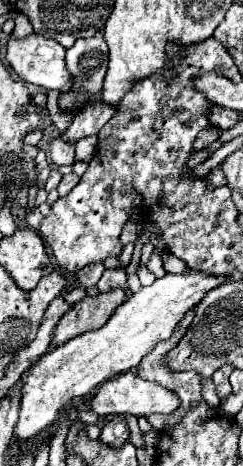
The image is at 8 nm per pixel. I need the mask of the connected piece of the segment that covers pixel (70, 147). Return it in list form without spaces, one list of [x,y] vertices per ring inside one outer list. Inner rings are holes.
[[[62,138],[52,140],[50,144],[50,162],[54,166],[68,166],[74,164],[74,144]]]

